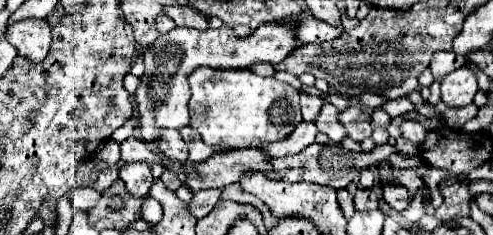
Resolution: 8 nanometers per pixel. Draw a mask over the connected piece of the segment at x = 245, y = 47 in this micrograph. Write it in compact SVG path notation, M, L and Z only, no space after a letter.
M295 16L283 18L277 22L263 24L255 34L247 38L237 38L233 30L221 26L217 30L195 30L195 28L175 28L169 34L159 36L143 54L145 74L141 76L141 86L137 88L137 112L141 138L151 142L157 128L183 128L189 124L189 86L187 76L199 66L211 66L217 70L237 70L249 68L255 62L281 62L297 42L299 20Z

